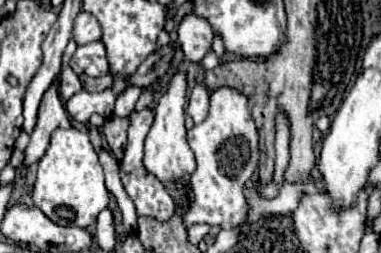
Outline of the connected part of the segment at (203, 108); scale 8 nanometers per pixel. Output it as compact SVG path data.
M196 85L190 93L190 101L188 101L188 107L186 107L186 113L192 115L194 123L200 123L206 119L208 115L208 109L210 109L210 91L206 85Z

